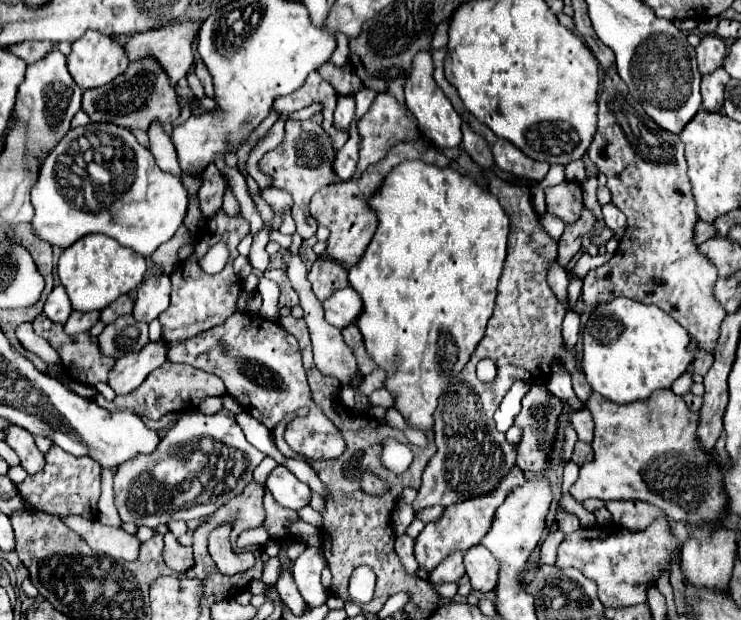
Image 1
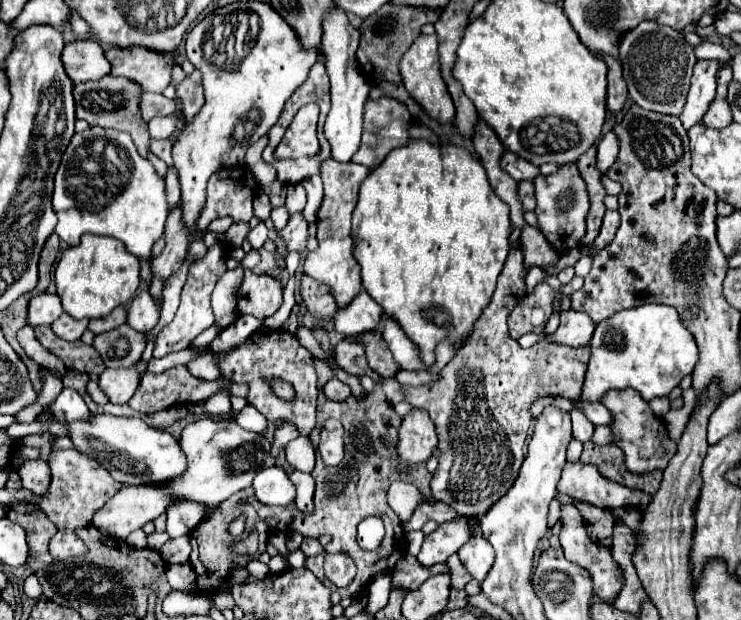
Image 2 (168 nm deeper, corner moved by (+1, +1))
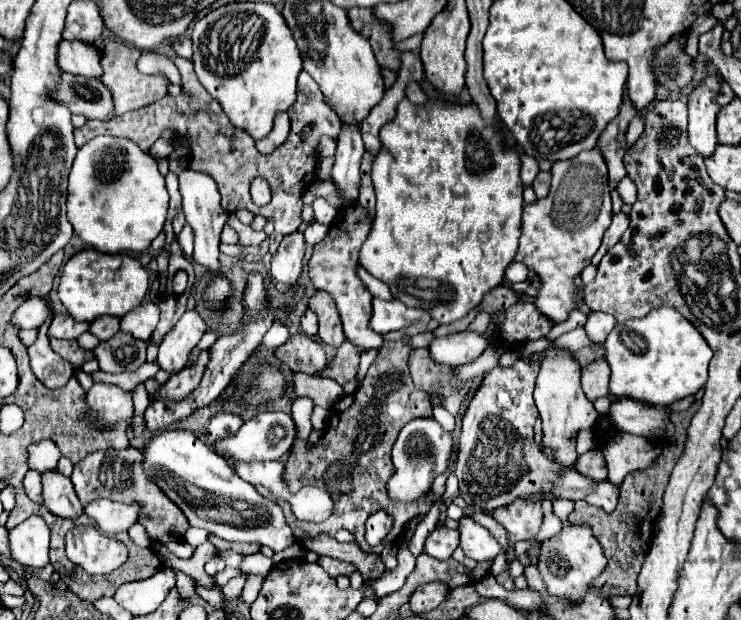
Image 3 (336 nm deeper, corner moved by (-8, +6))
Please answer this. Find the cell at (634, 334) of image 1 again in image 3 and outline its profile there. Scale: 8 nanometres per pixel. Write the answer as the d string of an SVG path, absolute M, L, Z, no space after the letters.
M658 307L642 319L618 323L608 335L606 361L610 365L610 393L646 401L652 405L670 405L686 395L694 395L708 377L712 349L696 327L672 307Z

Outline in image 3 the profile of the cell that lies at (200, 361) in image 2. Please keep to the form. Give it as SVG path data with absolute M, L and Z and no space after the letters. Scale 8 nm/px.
M204 349L204 351L200 353L198 361L196 361L192 367L186 367L186 369L182 369L180 373L172 375L172 377L162 385L158 397L154 397L154 399L160 399L160 397L162 397L162 399L172 399L172 401L176 401L176 399L182 399L182 397L190 395L190 393L198 387L202 375L204 375L204 371L206 371L208 361L210 361L210 349Z

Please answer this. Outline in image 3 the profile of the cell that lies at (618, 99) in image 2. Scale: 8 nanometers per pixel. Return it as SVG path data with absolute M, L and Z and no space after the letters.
M624 95L624 101L622 101L622 107L620 107L620 115L608 123L608 127L604 129L604 133L598 137L598 143L596 143L596 149L602 153L606 165L608 165L608 185L610 185L610 195L612 195L612 211L618 213L620 207L622 207L622 199L616 191L616 185L618 181L626 175L626 169L624 169L624 163L622 163L622 157L624 157L624 151L628 149L626 143L624 143L624 131L630 123L630 119L636 115L636 107L632 105L632 101L628 99L628 95Z

